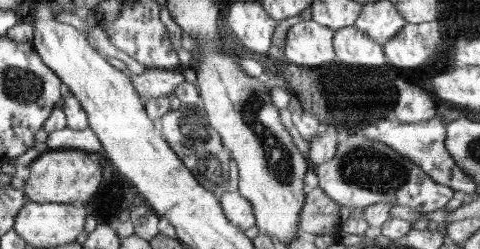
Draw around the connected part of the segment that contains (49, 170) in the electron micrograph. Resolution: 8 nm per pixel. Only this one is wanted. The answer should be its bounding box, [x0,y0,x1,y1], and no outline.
[23,149,103,205]

